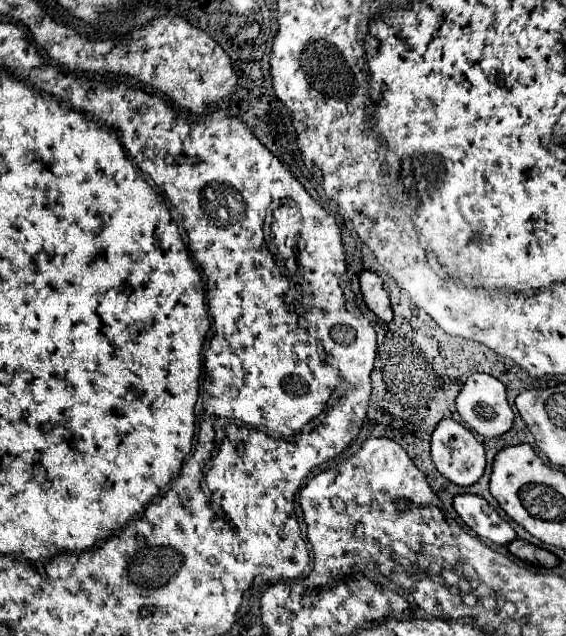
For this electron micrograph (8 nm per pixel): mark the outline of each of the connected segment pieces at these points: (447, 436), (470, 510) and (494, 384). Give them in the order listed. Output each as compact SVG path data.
M443 419L437 425L437 429L433 431L431 457L433 457L437 471L445 479L449 479L451 483L461 485L461 487L473 485L483 475L483 469L485 469L485 449L483 449L483 445L473 437L473 433L467 427L463 427L461 423L457 423L453 419Z
M471 493L455 495L453 507L479 537L497 545L509 545L513 539L517 539L515 529L483 497Z
M473 373L463 389L459 391L457 399L455 399L455 405L457 405L457 413L461 415L461 419L473 429L477 431L479 435L485 435L485 437L499 437L503 433L507 433L511 427L513 427L513 411L507 403L507 393L505 393L505 385L495 379L493 375L487 375L487 373Z

